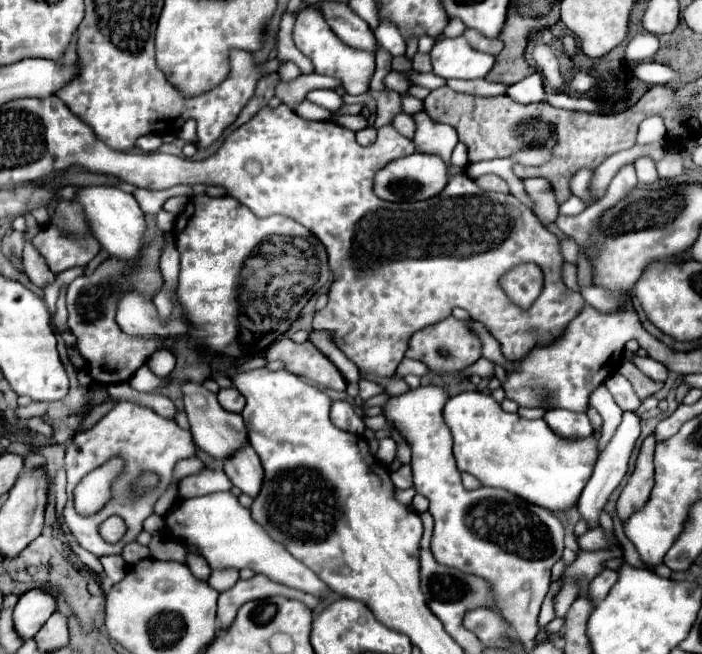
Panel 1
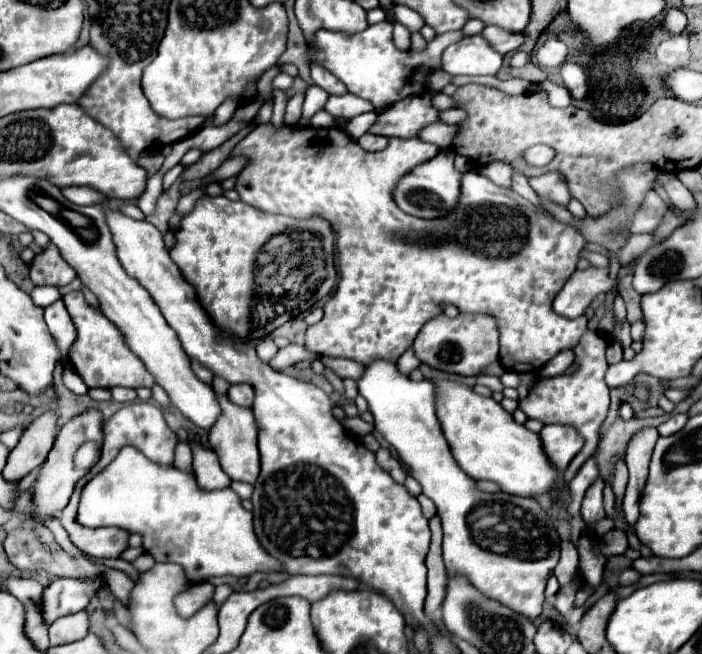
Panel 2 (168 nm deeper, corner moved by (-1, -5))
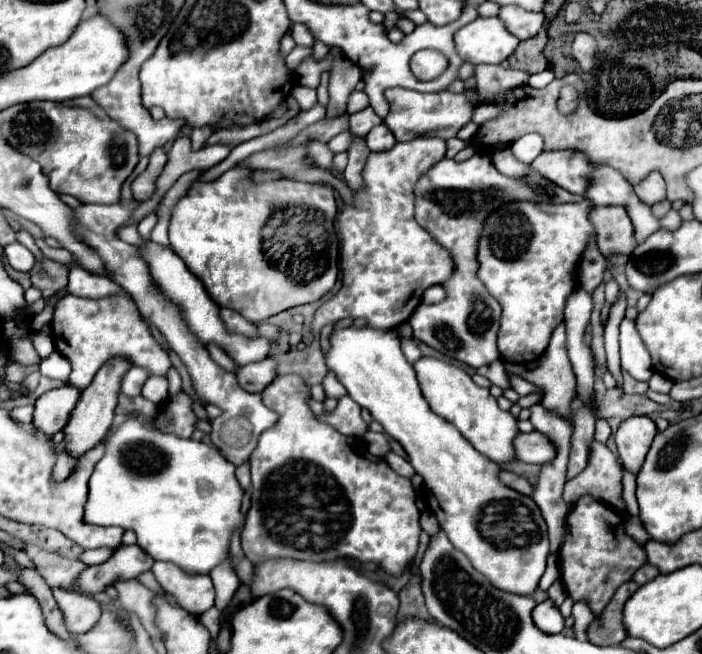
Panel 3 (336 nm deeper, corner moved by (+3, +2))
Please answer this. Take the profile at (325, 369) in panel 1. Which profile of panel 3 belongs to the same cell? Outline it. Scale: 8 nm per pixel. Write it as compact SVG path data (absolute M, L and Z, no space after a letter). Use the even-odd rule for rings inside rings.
M221 309L219 311L219 315L221 315L221 321L225 323L225 327L227 327L227 331L229 333L239 333L239 335L245 335L245 337L255 337L255 333L257 333L257 327L253 325L253 323L249 323L249 321L245 321L239 313L235 313L233 309Z

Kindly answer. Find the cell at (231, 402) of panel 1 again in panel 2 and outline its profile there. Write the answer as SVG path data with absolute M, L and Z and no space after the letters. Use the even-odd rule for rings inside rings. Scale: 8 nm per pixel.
M235 384L229 388L227 398L235 404L235 406L243 406L243 408L251 408L253 404L253 388L249 384Z

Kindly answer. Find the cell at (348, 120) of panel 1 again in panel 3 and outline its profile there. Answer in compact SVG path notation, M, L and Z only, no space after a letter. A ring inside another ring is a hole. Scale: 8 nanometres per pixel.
M389 89L391 93L391 111L385 119L385 125L393 131L397 141L413 141L419 135L437 135L447 139L457 137L457 133L471 121L475 105L463 95L463 93L419 93L419 91L409 91L409 89Z

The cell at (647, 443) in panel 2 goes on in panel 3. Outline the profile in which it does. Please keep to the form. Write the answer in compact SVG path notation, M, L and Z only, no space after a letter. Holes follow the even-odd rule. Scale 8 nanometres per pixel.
M633 415L621 421L615 433L615 443L617 443L619 459L625 469L629 469L631 473L639 471L655 435L657 435L657 427L651 417Z

